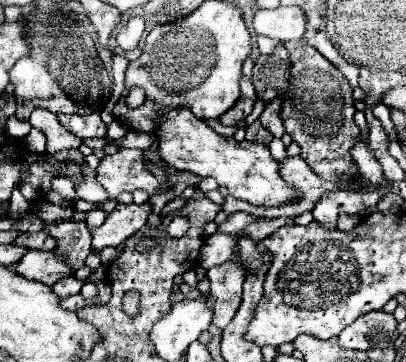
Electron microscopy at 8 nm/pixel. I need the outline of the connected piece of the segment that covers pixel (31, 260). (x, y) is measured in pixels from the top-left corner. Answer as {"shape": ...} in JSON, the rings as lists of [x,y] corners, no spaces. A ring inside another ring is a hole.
{"shape":[[[28,251],[16,263],[16,273],[44,285],[54,285],[60,277],[72,275],[72,271],[68,271],[68,265],[50,251]]]}

